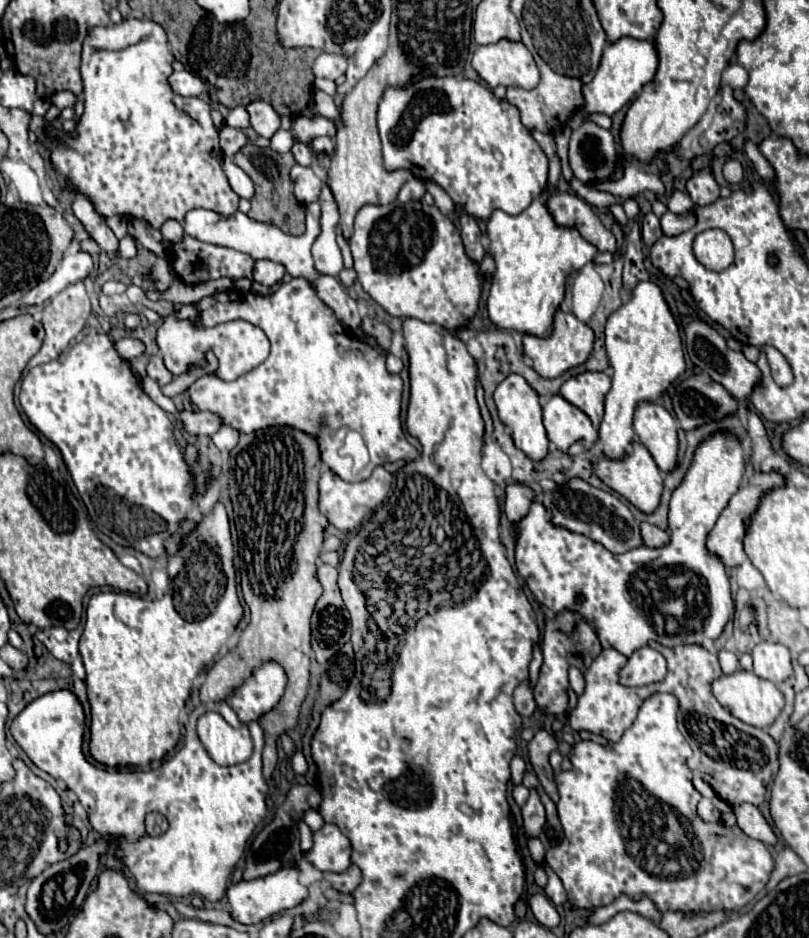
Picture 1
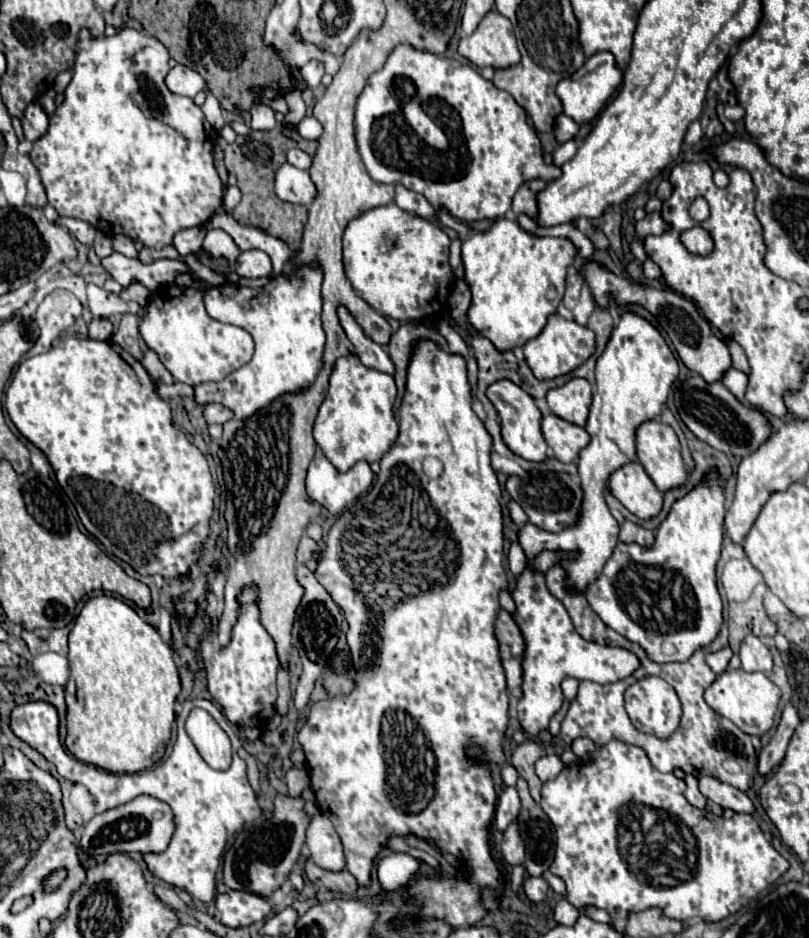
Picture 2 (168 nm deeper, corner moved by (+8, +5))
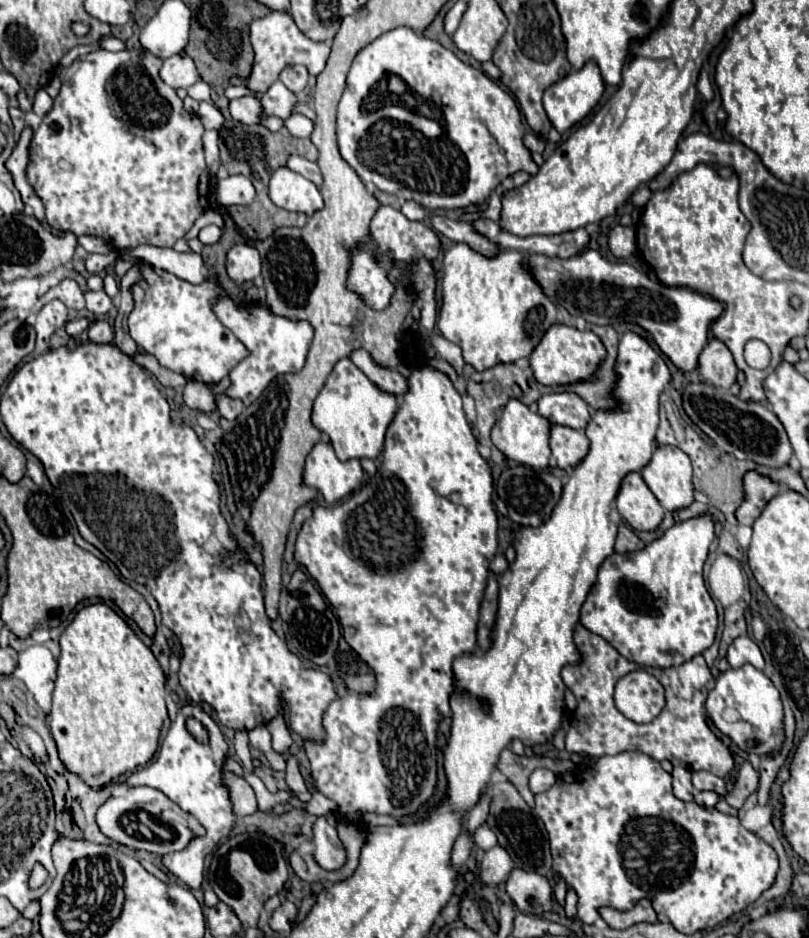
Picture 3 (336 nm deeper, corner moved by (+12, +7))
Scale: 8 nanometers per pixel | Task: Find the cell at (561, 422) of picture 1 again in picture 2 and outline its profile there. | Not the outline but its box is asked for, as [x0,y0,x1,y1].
[541,413,589,463]

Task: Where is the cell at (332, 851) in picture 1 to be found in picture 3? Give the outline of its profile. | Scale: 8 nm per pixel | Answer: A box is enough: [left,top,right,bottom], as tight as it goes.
[313,817,345,871]

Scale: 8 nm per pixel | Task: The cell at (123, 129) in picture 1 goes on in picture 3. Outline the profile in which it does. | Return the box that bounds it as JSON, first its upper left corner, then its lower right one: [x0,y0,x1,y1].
[27,49,209,251]

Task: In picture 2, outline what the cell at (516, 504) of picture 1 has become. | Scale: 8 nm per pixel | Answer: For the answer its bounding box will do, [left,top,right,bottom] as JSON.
[509,541,527,577]

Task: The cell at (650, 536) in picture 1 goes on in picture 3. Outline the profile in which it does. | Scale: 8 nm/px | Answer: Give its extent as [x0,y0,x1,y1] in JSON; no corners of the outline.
[615,525,645,553]

